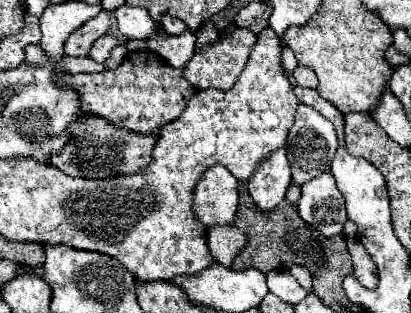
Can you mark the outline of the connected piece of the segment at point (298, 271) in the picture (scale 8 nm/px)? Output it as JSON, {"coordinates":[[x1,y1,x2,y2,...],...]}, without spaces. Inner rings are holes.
{"coordinates":[[293,265,293,267,289,269,289,273,301,283,301,287,305,287,307,291,311,289,311,273,309,273,309,269,305,269,303,265]]}

